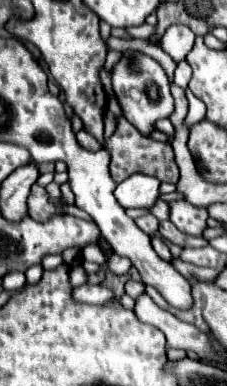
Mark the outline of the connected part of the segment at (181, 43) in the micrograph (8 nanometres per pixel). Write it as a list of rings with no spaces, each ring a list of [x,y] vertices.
[[[170,26],[170,30],[164,32],[160,46],[166,54],[172,56],[174,62],[180,62],[190,52],[194,44],[194,36],[196,34],[188,26]]]

